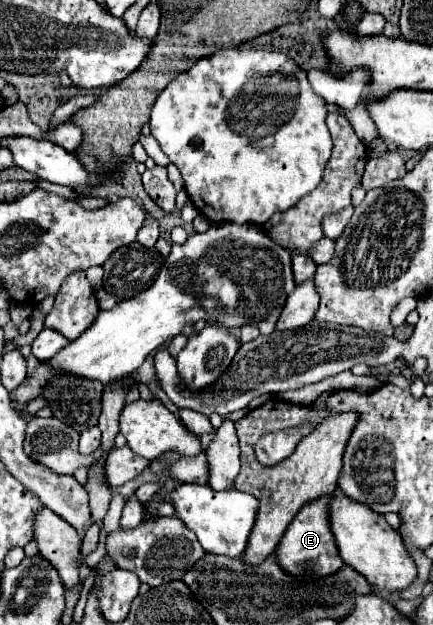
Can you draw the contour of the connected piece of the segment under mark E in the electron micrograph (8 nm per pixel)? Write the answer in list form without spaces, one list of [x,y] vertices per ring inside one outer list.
[[[320,496],[316,500],[312,500],[310,504],[306,504],[296,518],[292,520],[292,524],[288,526],[288,530],[284,532],[276,552],[278,552],[278,560],[280,566],[284,570],[288,570],[294,576],[328,576],[332,572],[338,572],[344,562],[338,554],[338,546],[336,546],[336,538],[332,534],[330,528],[330,504],[332,504],[334,496]]]

